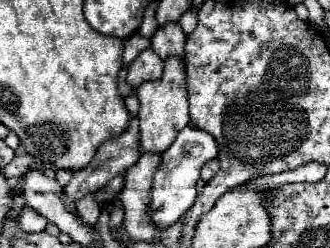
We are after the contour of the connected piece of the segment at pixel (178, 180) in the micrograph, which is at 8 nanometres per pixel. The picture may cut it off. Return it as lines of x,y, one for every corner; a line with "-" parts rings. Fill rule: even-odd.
186,126
178,134
174,144
162,154
162,162
154,174
150,190
150,210
152,210
150,216
158,230
170,228
186,214
186,210
190,210
196,198
196,182
200,178
200,168
216,156
218,156
218,146
214,138
208,132
202,132
200,128
194,126

